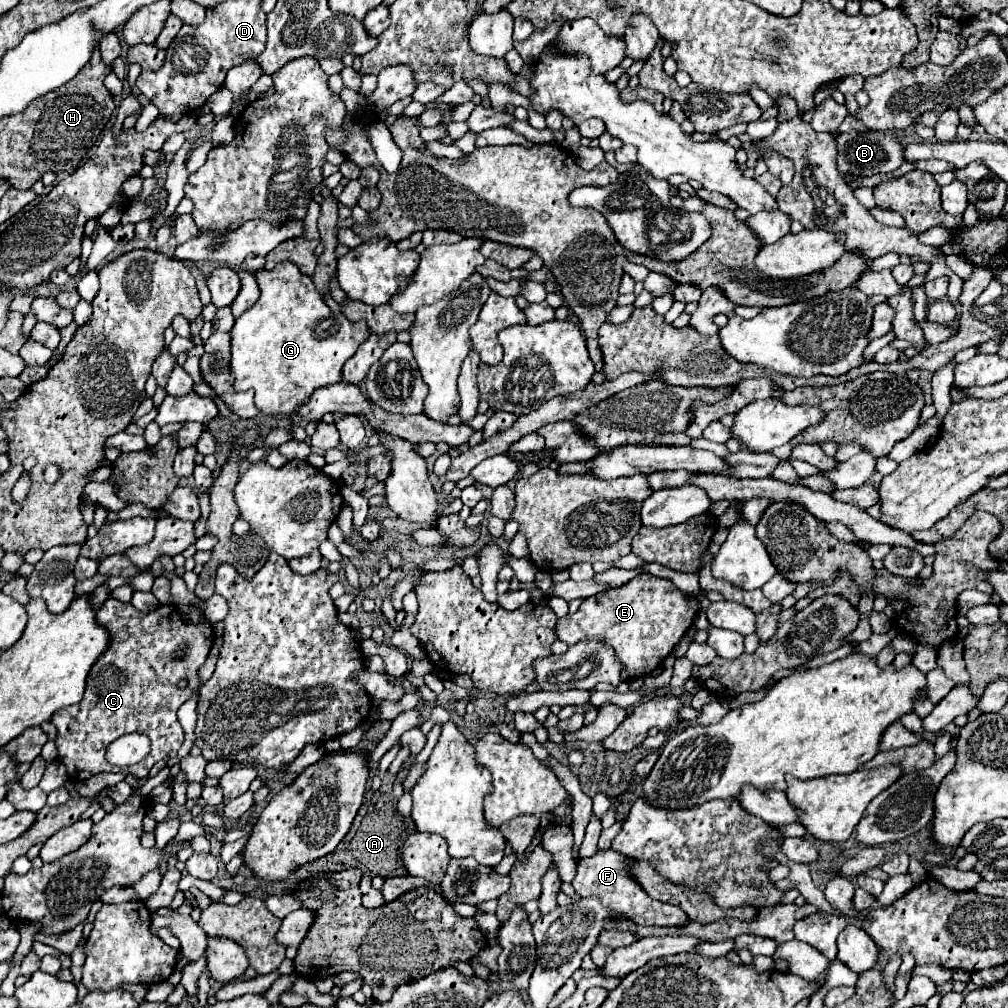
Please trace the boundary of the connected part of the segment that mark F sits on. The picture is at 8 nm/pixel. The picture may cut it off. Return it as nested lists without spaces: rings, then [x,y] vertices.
[[[612,849],[608,851],[598,851],[596,855],[588,857],[588,859],[580,859],[578,861],[578,869],[576,869],[576,877],[571,882],[576,895],[580,897],[590,897],[596,895],[600,897],[600,901],[610,907],[614,913],[622,913],[626,917],[630,917],[636,925],[682,925],[686,923],[686,913],[674,905],[668,903],[660,903],[650,899],[650,895],[628,875],[628,857],[614,853]]]

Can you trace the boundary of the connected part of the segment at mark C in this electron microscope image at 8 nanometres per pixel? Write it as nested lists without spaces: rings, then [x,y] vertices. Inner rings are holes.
[[[108,599],[104,601],[104,605],[98,609],[96,619],[100,625],[104,625],[110,631],[112,643],[110,649],[94,663],[94,667],[90,669],[90,675],[86,679],[86,693],[84,699],[72,709],[72,707],[64,707],[58,709],[52,715],[52,723],[58,729],[58,737],[56,737],[56,747],[58,747],[58,759],[60,763],[66,767],[68,777],[72,781],[86,781],[92,775],[98,773],[132,773],[136,777],[146,777],[150,767],[160,761],[160,759],[168,759],[172,751],[178,751],[182,741],[184,741],[184,729],[180,727],[178,719],[176,719],[176,711],[178,707],[188,701],[200,687],[200,677],[198,671],[204,665],[210,647],[214,643],[214,631],[212,625],[208,623],[200,623],[200,625],[192,625],[192,623],[184,623],[184,619],[178,615],[178,609],[172,605],[160,605],[154,611],[142,613],[138,609],[132,607],[132,603],[122,603],[116,599]],[[180,643],[188,643],[188,651],[186,657],[180,661],[174,661],[170,655],[176,651],[176,647]],[[180,679],[188,679],[188,687],[184,691],[180,691],[176,687],[176,683]],[[126,733],[142,733],[150,739],[152,747],[150,747],[150,755],[146,755],[144,761],[140,761],[138,765],[130,765],[130,767],[118,767],[118,765],[110,765],[104,757],[106,747],[116,739],[122,737]]]

